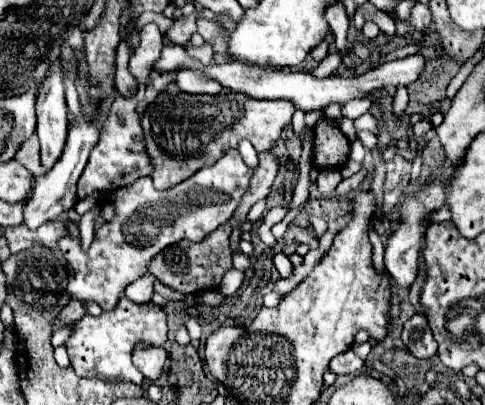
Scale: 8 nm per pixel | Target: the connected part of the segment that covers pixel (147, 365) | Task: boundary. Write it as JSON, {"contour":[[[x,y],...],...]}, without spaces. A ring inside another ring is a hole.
{"contour":[[[142,347],[142,349],[134,351],[132,361],[146,379],[156,381],[164,369],[166,351],[162,347]]]}

